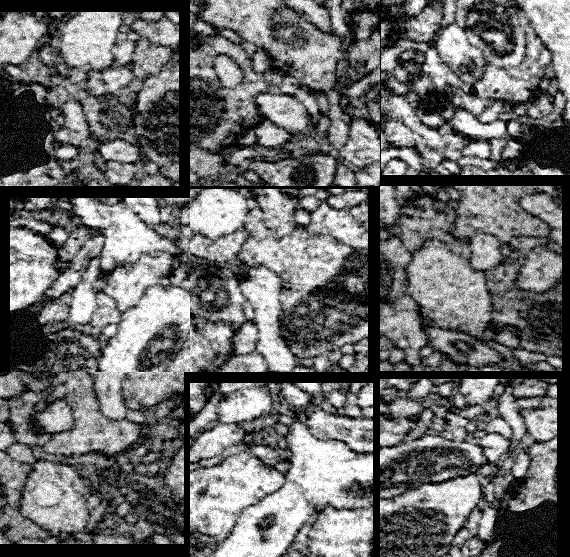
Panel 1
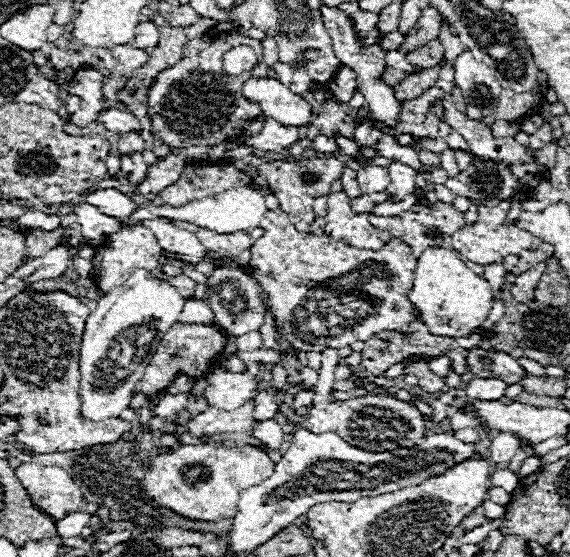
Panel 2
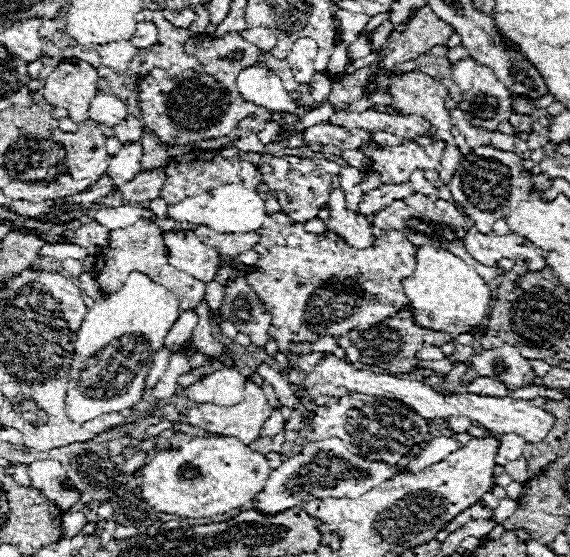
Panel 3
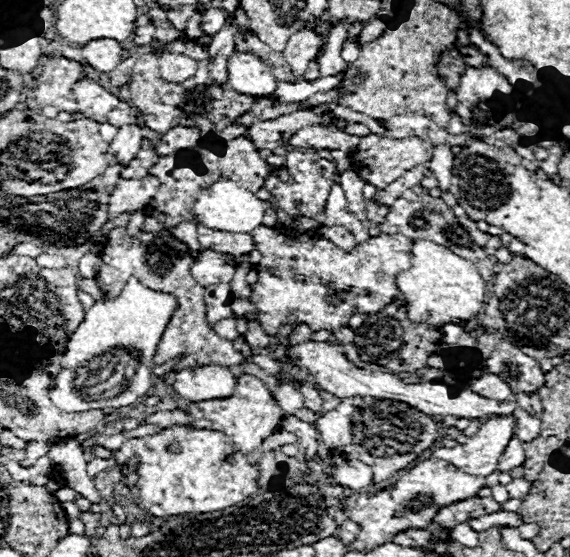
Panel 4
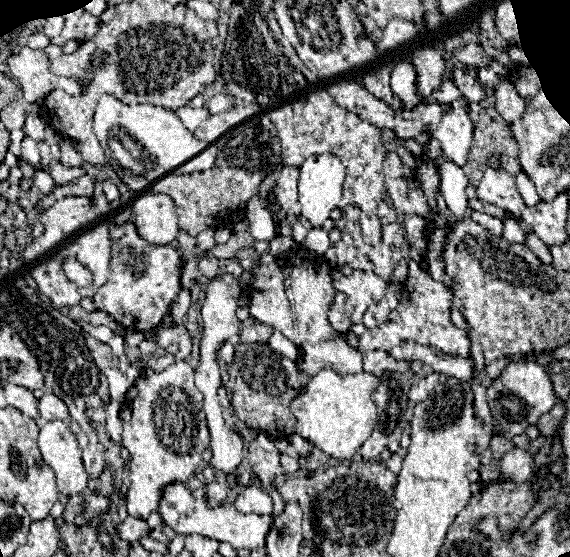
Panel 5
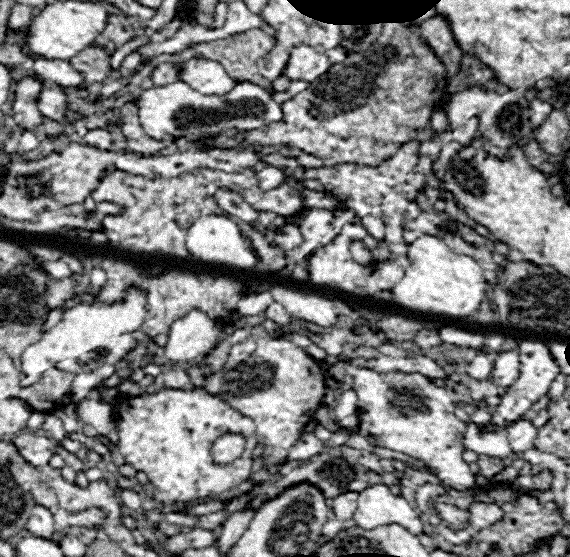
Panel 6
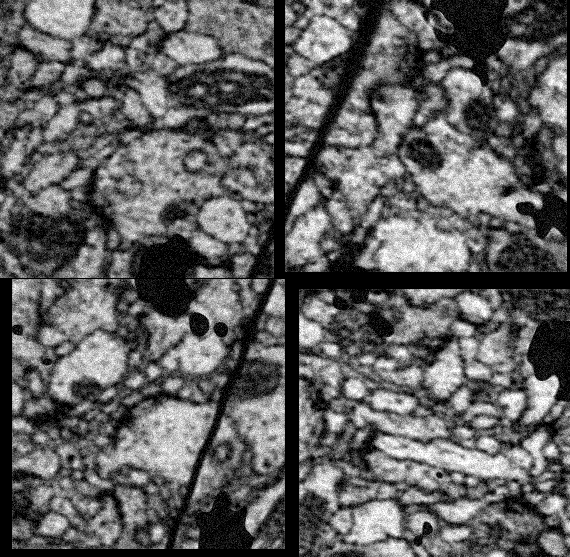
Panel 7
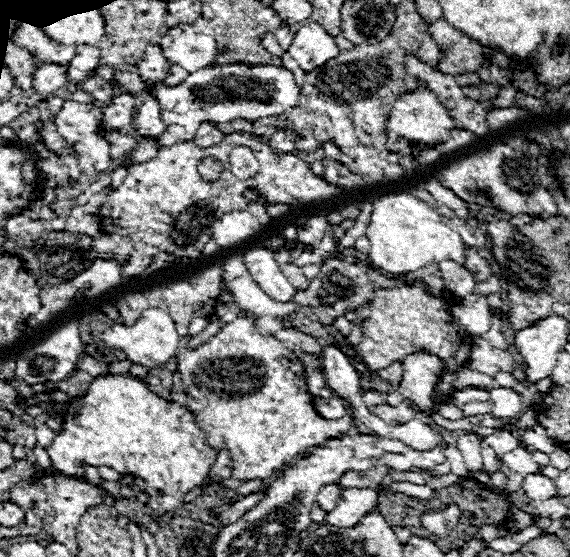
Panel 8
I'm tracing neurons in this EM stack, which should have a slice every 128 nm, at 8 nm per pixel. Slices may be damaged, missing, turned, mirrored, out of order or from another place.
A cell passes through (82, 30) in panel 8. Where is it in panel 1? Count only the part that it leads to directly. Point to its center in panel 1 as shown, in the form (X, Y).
(87, 42)

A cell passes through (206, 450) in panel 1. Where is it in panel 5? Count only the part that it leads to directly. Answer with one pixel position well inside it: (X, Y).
(144, 281)

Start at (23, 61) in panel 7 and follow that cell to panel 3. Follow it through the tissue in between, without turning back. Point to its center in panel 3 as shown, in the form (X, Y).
(73, 85)

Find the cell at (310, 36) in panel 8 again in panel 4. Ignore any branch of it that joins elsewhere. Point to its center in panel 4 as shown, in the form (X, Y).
(350, 52)

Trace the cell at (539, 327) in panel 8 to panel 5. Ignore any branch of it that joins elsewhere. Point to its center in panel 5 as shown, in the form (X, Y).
(177, 508)

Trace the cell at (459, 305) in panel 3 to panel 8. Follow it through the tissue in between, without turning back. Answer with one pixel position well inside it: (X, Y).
(404, 234)

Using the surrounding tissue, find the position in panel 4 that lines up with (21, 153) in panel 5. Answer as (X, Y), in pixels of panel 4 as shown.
(56, 479)

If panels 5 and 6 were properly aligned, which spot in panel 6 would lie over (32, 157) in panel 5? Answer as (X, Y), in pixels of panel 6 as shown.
(77, 448)

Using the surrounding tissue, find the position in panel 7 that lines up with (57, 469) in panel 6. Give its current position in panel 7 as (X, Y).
(75, 482)

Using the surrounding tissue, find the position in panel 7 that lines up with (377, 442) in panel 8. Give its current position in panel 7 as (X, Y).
(391, 454)

